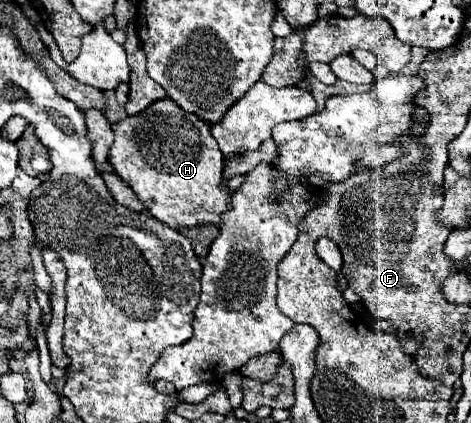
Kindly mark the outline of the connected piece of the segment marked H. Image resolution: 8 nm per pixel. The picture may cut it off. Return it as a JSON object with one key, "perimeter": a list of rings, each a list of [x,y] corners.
{"perimeter":[[[161,99],[139,115],[127,117],[125,121],[113,125],[113,133],[115,143],[109,151],[109,163],[117,175],[129,183],[129,187],[137,193],[155,219],[163,221],[171,229],[221,225],[223,213],[231,209],[231,193],[223,185],[223,153],[219,151],[219,145],[205,121],[185,113],[183,109],[177,109],[177,105],[173,105],[169,99]]]}

